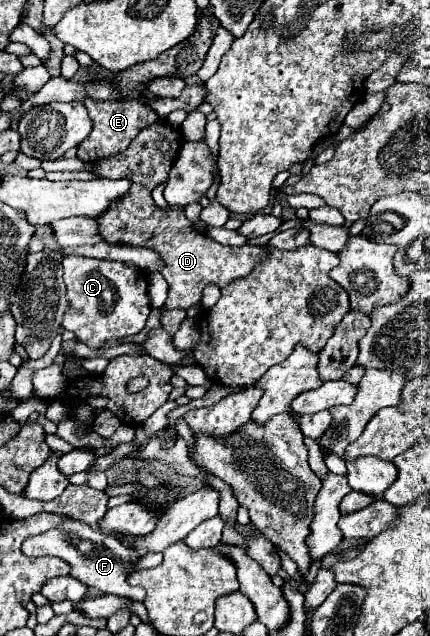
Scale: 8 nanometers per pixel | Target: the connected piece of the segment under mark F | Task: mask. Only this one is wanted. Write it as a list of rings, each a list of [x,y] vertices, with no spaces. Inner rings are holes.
[[[68,517],[68,521],[64,521],[58,529],[28,537],[22,543],[22,551],[28,557],[44,557],[44,555],[54,555],[60,557],[64,561],[68,561],[72,565],[70,575],[80,579],[82,583],[102,591],[102,593],[112,593],[118,597],[128,597],[134,601],[143,602],[146,597],[146,591],[140,587],[132,587],[128,585],[126,577],[136,571],[136,561],[138,557],[132,557],[132,549],[128,549],[126,543],[114,539],[114,537],[106,537],[100,535],[98,531],[94,531],[90,525],[76,521],[72,517]]]

